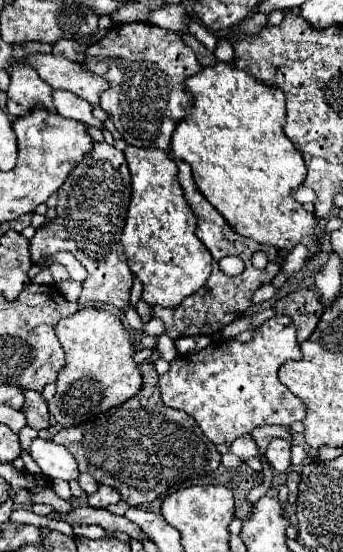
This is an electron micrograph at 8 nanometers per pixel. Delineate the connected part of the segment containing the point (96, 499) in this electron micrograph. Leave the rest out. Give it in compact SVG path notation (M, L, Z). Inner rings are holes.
M100 484L98 490L94 494L88 496L88 506L92 508L106 508L108 504L118 504L122 498L118 496L118 490L106 486L106 484Z

